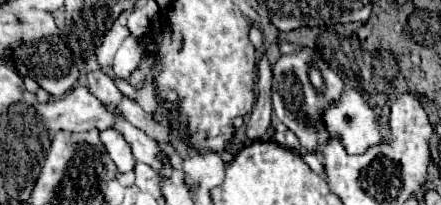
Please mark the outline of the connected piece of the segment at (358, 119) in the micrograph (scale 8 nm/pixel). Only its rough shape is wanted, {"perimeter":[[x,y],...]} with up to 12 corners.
{"perimeter":[[345,87],[321,111],[349,155],[387,143],[363,91]]}

